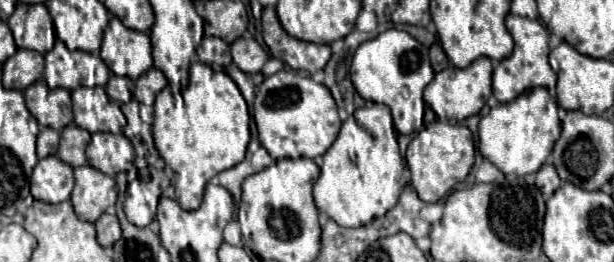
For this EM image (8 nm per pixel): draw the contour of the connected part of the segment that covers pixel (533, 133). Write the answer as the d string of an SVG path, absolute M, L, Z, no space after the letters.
M532 88L508 104L492 108L482 116L478 134L480 134L480 152L504 174L526 176L538 172L546 158L552 154L554 142L560 138L562 126L558 118L558 104L550 98L546 88Z

